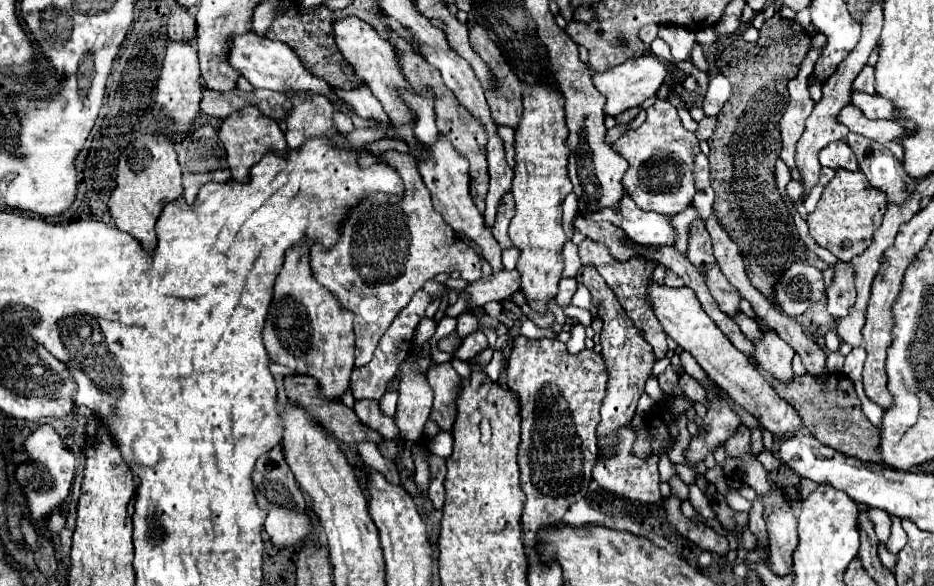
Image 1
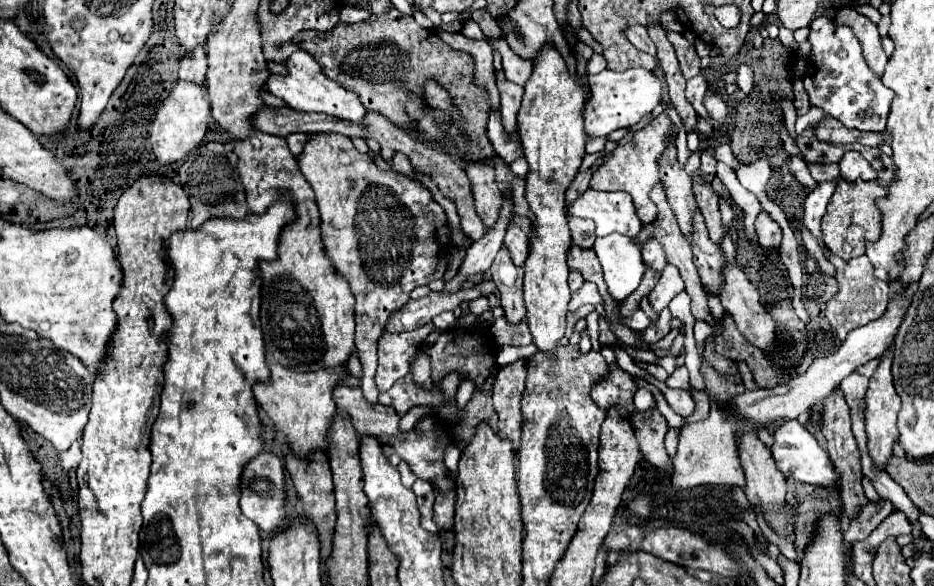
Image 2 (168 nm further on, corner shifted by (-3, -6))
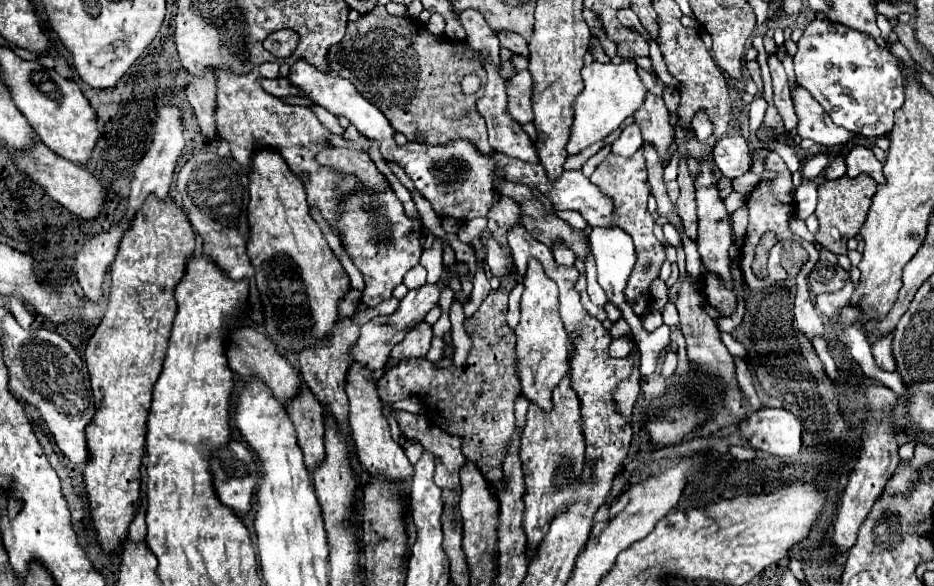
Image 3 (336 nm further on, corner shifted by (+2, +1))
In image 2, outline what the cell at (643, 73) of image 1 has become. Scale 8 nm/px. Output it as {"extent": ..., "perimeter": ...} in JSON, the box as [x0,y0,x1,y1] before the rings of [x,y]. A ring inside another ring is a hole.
{"extent":[585,69,661,137],"perimeter":[[[627,69],[623,73],[601,71],[597,75],[589,75],[591,97],[585,103],[585,135],[589,137],[607,137],[611,131],[631,127],[639,123],[645,115],[649,115],[661,101],[661,83],[655,73],[647,69]]]}

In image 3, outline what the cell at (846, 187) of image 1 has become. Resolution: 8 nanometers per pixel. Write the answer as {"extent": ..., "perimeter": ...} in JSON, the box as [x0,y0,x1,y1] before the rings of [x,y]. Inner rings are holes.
{"extent":[816,176,878,254],"perimeter":[[[858,176],[858,178],[836,178],[836,180],[826,180],[818,186],[818,206],[816,206],[816,216],[820,220],[820,230],[816,234],[816,242],[824,246],[826,250],[834,254],[846,254],[846,242],[854,236],[860,234],[860,228],[868,216],[870,200],[874,196],[874,190],[878,186],[870,176]]]}

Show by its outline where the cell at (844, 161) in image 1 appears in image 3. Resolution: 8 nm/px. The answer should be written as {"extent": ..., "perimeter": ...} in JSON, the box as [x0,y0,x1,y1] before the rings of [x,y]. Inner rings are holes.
{"extent":[846,144,884,184],"perimeter":[[[856,144],[850,154],[846,156],[846,174],[850,178],[856,178],[858,174],[868,174],[872,176],[878,184],[884,184],[884,174],[882,174],[882,162],[876,160],[870,148]]]}

